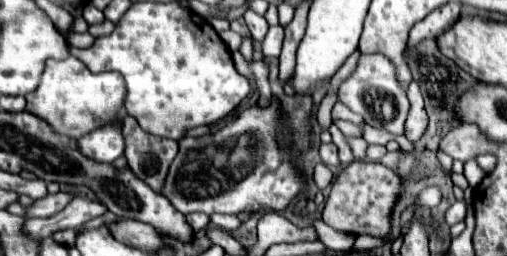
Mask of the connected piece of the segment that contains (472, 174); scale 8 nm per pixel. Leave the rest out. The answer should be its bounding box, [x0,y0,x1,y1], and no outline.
[464,160,484,188]

